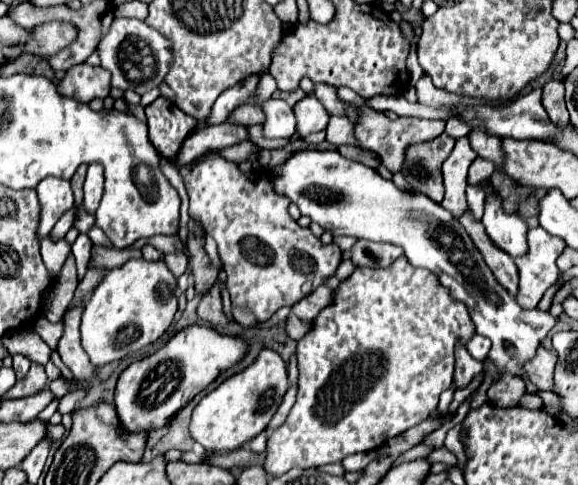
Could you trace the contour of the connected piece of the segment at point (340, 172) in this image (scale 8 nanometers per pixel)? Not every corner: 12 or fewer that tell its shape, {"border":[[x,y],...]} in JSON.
{"border":[[338,151],[276,189],[324,231],[404,249],[492,341],[484,383],[524,377],[556,319],[522,309],[454,215]]}

